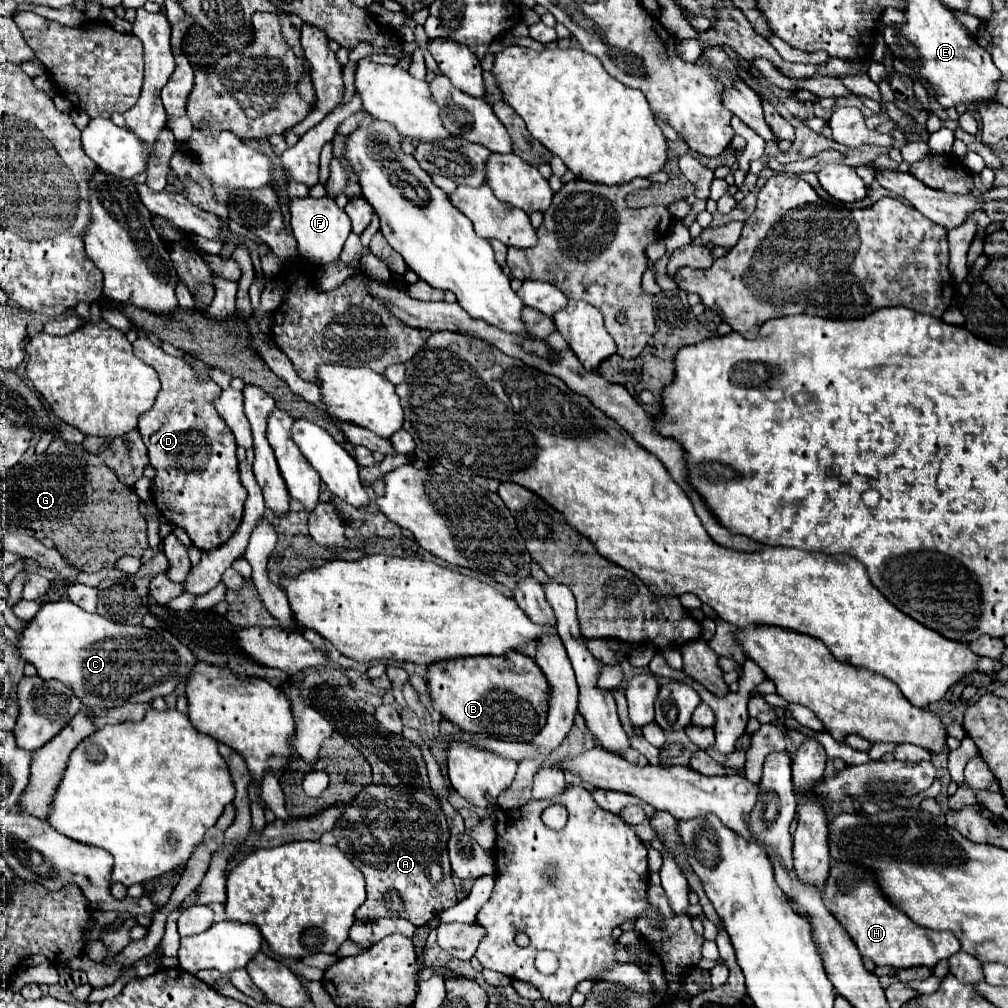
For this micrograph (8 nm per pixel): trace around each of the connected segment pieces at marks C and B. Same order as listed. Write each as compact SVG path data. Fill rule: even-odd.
M46 602L18 634L16 650L24 662L36 666L42 680L60 680L76 692L86 708L116 708L120 704L150 704L156 696L168 696L196 664L196 656L170 632L144 626L112 622L100 614L90 614L72 602Z
M506 652L504 656L468 656L468 660L442 660L428 666L426 684L434 710L446 720L454 722L466 732L492 736L496 740L520 740L532 742L532 738L544 728L548 718L548 680L540 672L538 664L522 652Z

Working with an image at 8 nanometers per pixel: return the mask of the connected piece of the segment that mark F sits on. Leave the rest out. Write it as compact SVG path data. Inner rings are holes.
M324 196L324 198L296 198L290 202L290 224L292 224L292 234L298 240L298 252L308 256L316 264L328 264L340 258L342 246L350 234L350 218L348 214L338 208L338 204Z

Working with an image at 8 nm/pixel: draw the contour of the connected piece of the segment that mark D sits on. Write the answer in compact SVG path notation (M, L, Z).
M146 336L134 342L134 354L150 364L162 382L152 410L142 414L138 424L150 464L158 472L152 498L166 520L188 532L196 548L202 552L214 550L236 532L246 500L238 476L234 436L212 406L214 398L220 394L220 386L212 380L196 380L188 362L166 354Z

